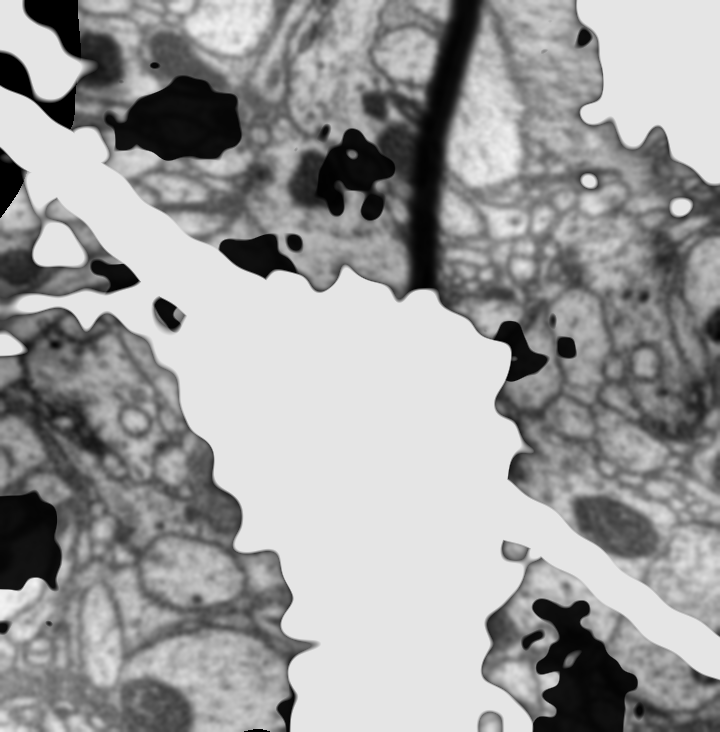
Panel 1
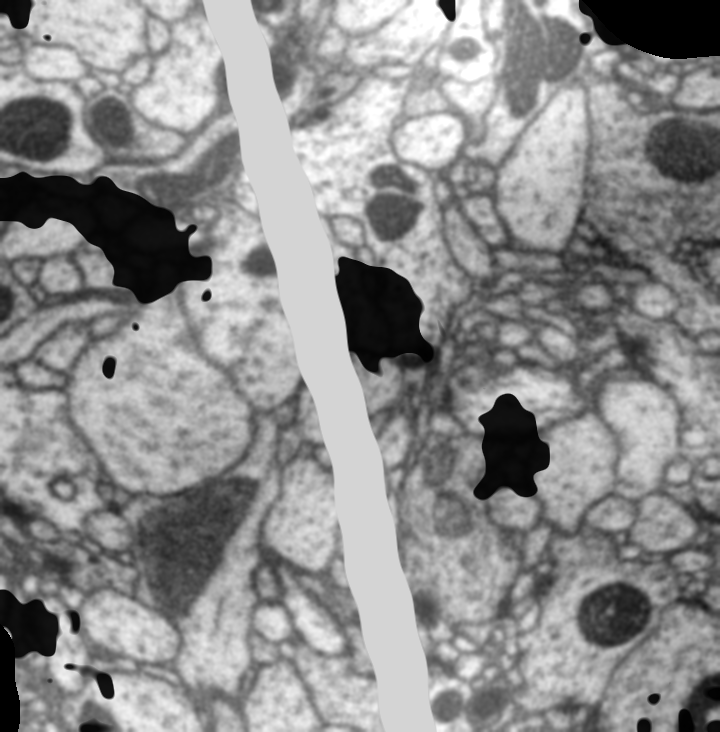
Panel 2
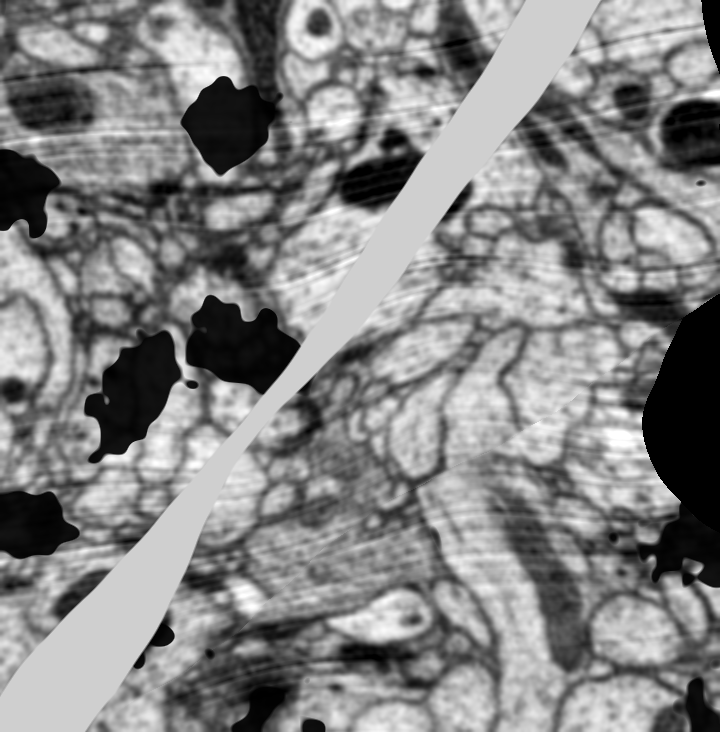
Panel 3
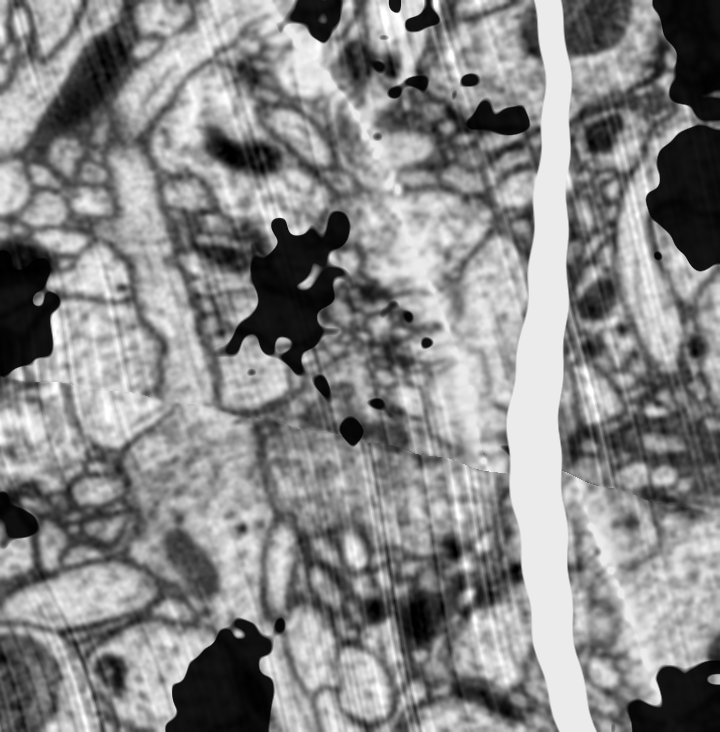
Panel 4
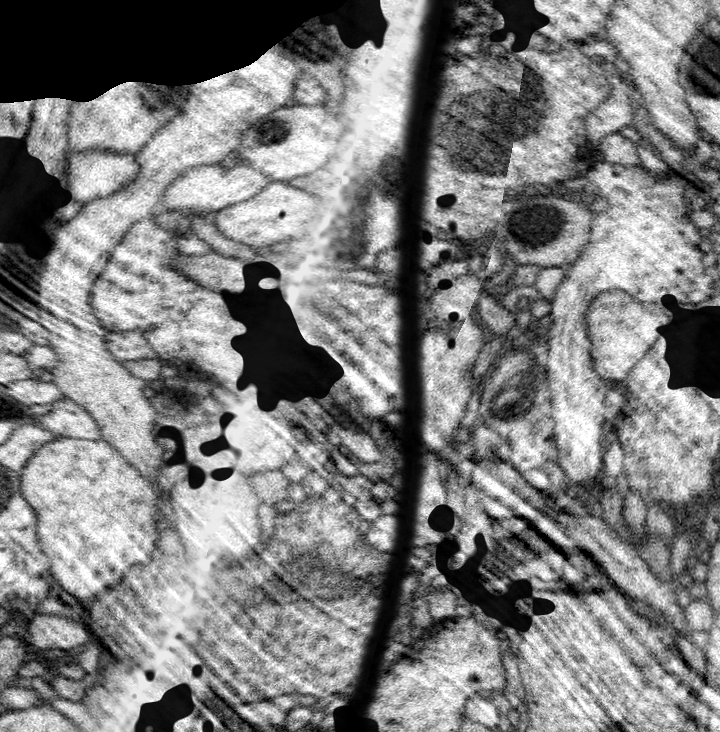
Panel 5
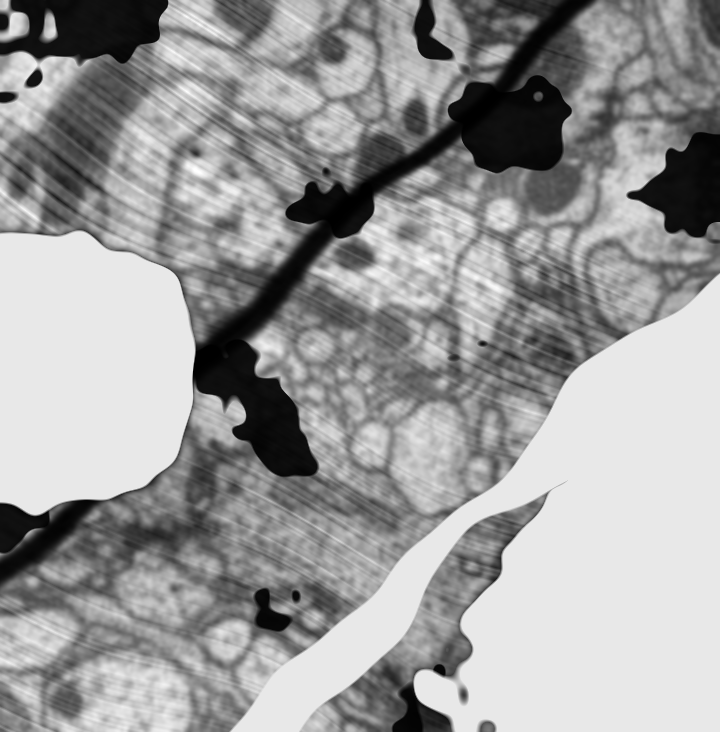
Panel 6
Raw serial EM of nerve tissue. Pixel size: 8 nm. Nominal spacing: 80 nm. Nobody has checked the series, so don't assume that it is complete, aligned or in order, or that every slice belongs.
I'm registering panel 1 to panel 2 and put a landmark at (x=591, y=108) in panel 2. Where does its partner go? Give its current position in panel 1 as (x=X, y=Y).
(x=505, y=7)

